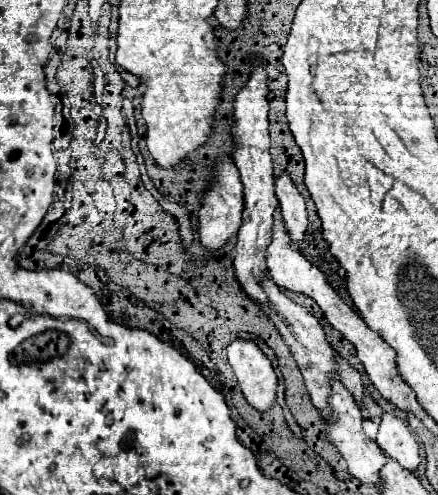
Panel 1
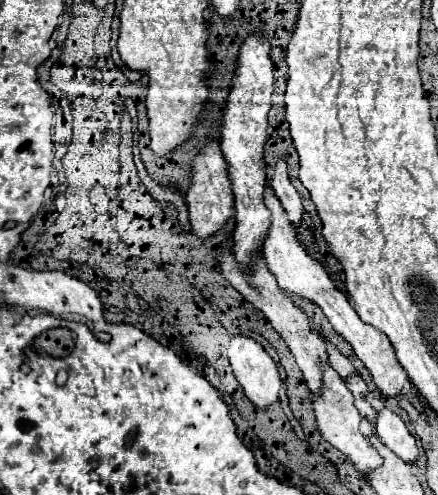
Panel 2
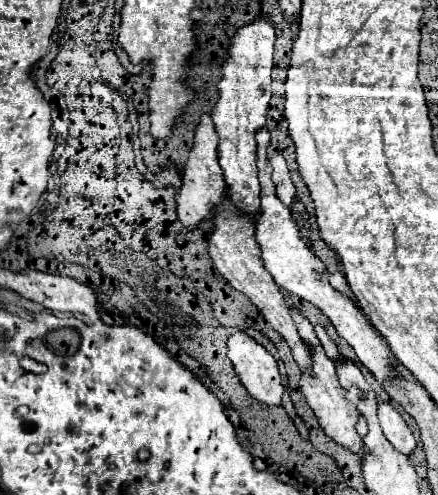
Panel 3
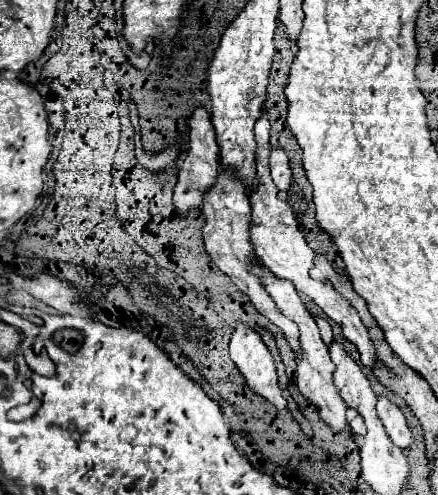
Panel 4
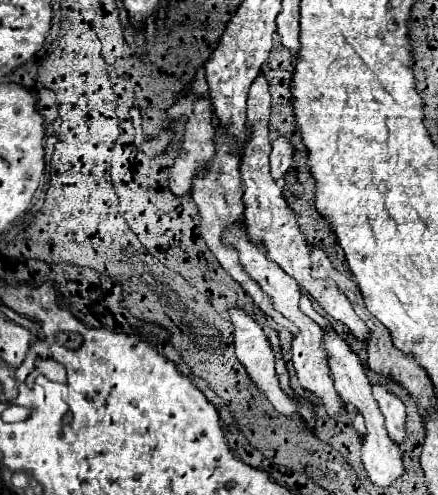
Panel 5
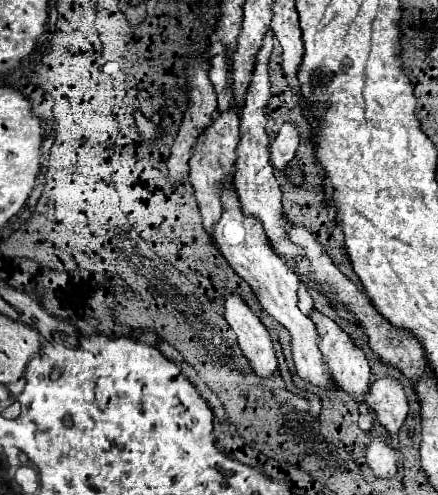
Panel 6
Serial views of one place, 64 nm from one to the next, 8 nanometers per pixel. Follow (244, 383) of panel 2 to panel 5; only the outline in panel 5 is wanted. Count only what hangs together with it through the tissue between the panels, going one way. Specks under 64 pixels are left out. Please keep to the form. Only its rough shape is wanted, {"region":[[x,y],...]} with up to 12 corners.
{"region":[[242,308],[228,310],[234,350],[248,376],[282,412],[298,404],[278,386],[274,352],[262,326]]}

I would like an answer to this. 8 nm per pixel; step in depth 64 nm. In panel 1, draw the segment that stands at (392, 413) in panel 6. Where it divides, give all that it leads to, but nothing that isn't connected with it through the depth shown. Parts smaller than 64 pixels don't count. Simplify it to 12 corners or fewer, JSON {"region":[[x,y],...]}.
{"region":[[382,414],[376,444],[406,470],[418,468],[418,442],[398,416]]}

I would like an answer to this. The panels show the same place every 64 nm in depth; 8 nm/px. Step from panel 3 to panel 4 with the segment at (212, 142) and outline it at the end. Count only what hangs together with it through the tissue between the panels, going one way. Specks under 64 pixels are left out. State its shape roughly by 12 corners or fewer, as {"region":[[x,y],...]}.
{"region":[[206,108],[190,116],[188,152],[174,186],[180,216],[200,208],[220,148]]}

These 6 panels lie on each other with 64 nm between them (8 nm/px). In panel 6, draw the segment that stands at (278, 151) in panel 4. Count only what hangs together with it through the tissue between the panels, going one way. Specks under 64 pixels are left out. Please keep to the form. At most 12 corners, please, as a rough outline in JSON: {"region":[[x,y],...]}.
{"region":[[284,122],[270,146],[270,162],[282,170],[300,144],[298,126]]}

